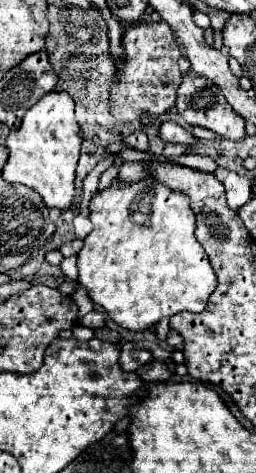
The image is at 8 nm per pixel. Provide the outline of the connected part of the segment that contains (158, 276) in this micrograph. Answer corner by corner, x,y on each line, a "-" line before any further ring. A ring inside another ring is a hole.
153,179
139,181
135,185
113,183
109,189
93,195
89,209
93,231
85,237
83,249
77,255
77,281
87,289
93,303
101,305
117,325
129,331
145,331
161,319
173,317
181,311
201,313
205,309
217,277
207,253
193,235
195,215
189,207
187,195
175,193
165,185
157,185

